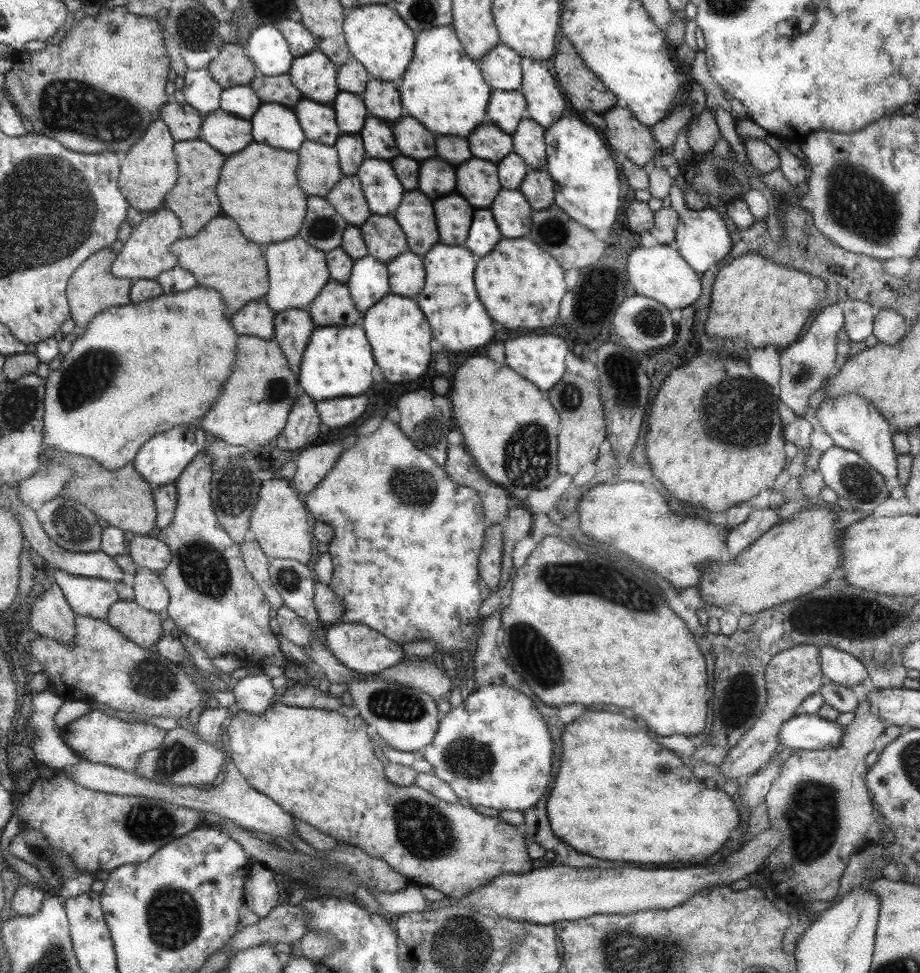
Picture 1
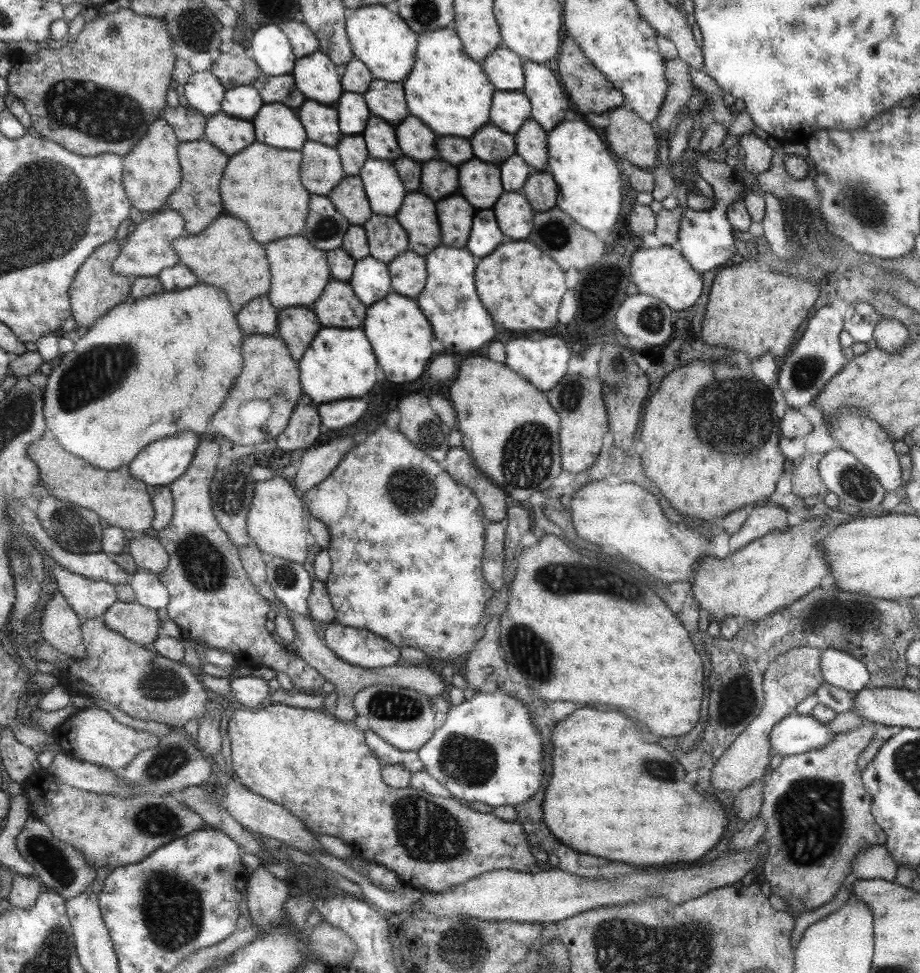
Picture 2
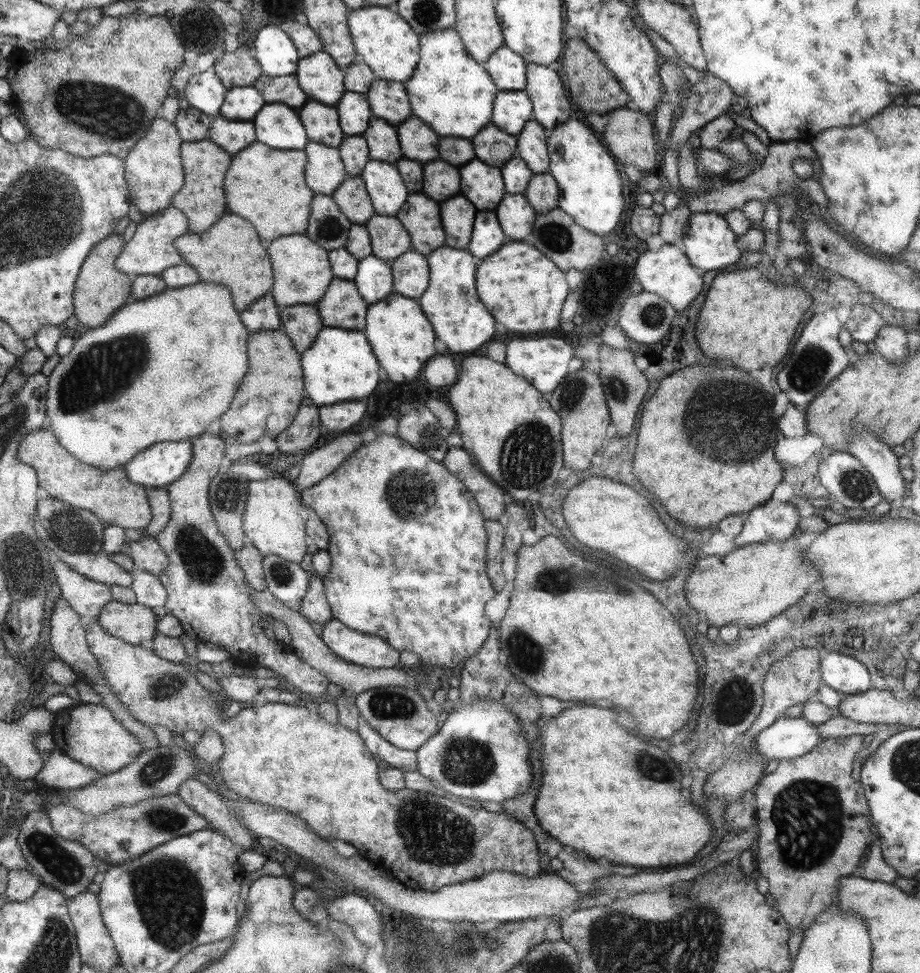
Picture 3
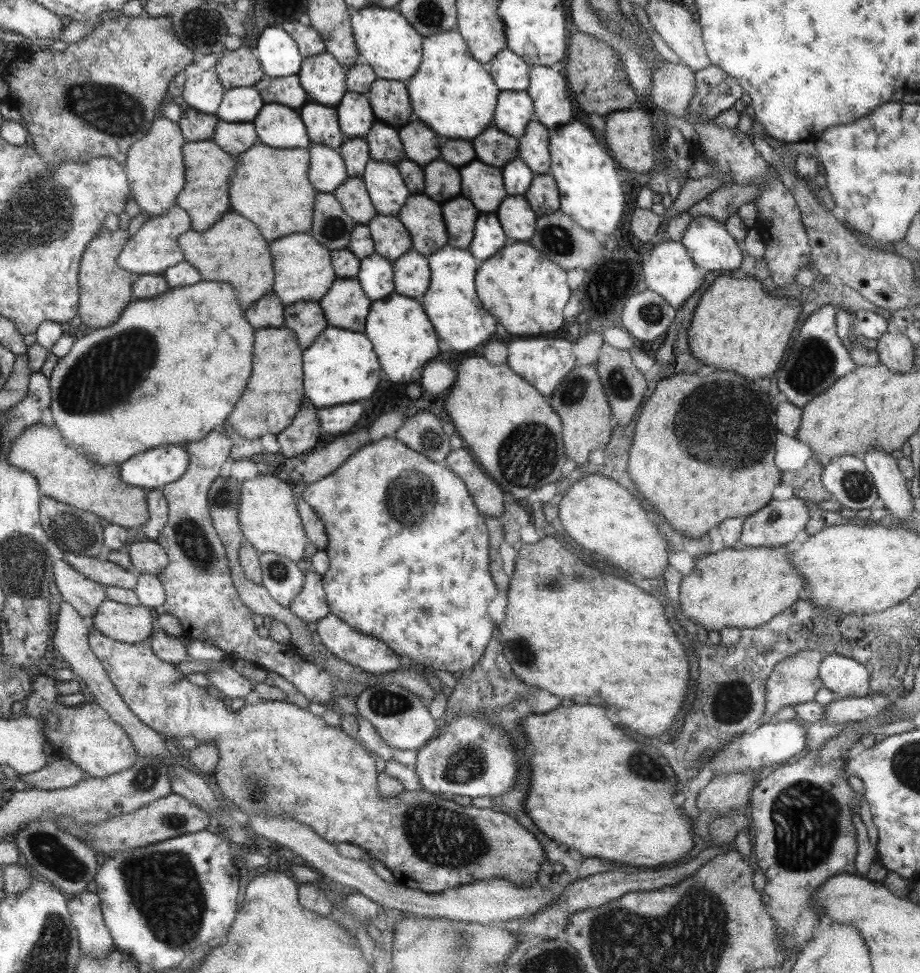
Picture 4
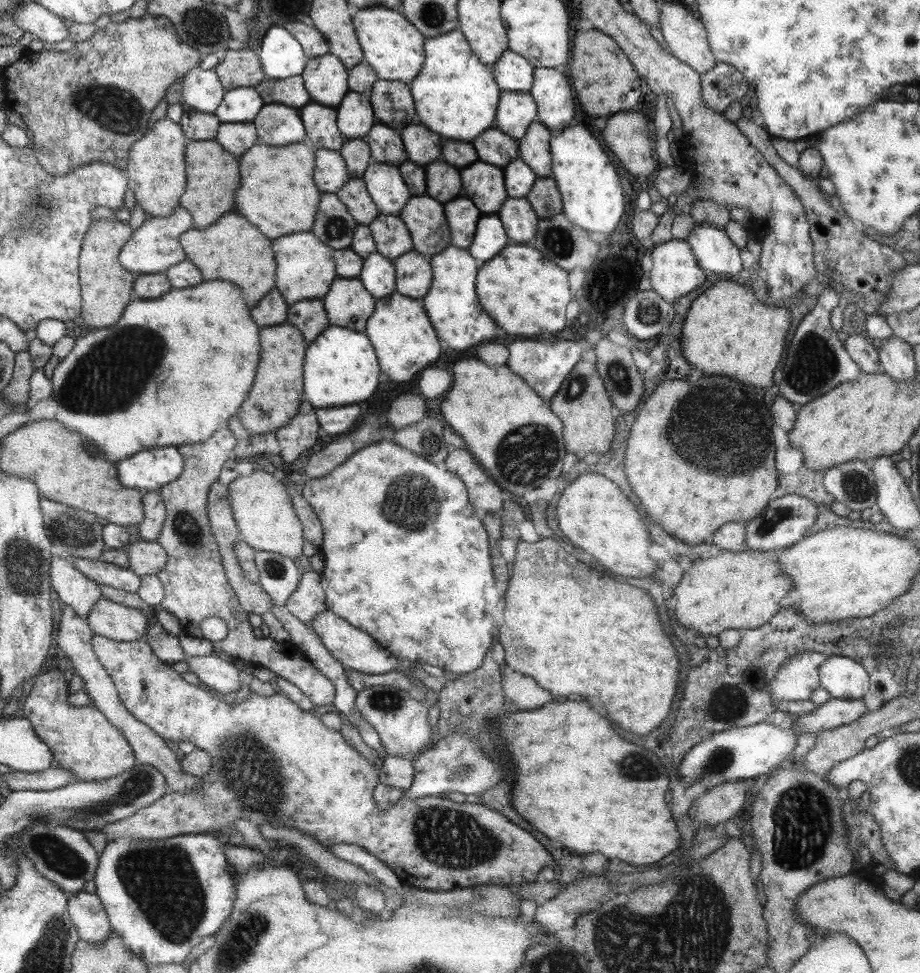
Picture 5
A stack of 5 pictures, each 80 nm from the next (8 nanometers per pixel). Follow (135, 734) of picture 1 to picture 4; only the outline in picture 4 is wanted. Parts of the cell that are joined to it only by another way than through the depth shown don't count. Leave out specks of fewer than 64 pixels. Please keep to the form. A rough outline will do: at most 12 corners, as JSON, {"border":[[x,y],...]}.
{"border":[[39,674],[25,705],[57,757],[86,776],[131,768],[136,749],[96,700],[60,701]]}

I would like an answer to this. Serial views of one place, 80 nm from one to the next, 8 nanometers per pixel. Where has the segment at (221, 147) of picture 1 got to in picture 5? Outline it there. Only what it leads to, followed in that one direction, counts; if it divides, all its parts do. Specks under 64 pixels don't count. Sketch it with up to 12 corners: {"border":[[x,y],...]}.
{"border":[[252,122],[221,123],[214,141],[239,156],[258,143]]}

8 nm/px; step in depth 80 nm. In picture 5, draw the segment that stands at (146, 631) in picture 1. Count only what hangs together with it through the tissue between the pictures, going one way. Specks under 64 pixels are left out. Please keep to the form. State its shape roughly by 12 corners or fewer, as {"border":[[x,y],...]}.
{"border":[[104,597],[87,620],[98,636],[139,640],[148,627],[139,610]]}

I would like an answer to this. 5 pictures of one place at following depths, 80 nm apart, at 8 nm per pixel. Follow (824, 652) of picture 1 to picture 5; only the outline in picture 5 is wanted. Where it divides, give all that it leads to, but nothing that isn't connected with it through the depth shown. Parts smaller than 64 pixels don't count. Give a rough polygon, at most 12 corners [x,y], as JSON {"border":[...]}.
{"border":[[831,656],[818,670],[830,698],[861,699],[870,679],[858,661]]}

